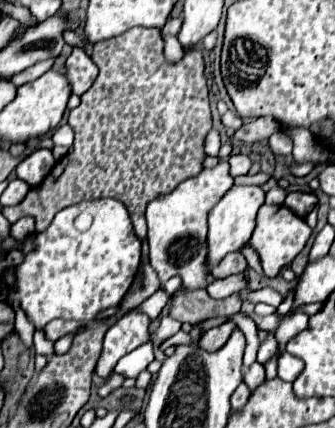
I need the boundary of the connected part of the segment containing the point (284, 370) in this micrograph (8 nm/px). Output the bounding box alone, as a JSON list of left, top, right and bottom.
[278,352,304,382]

